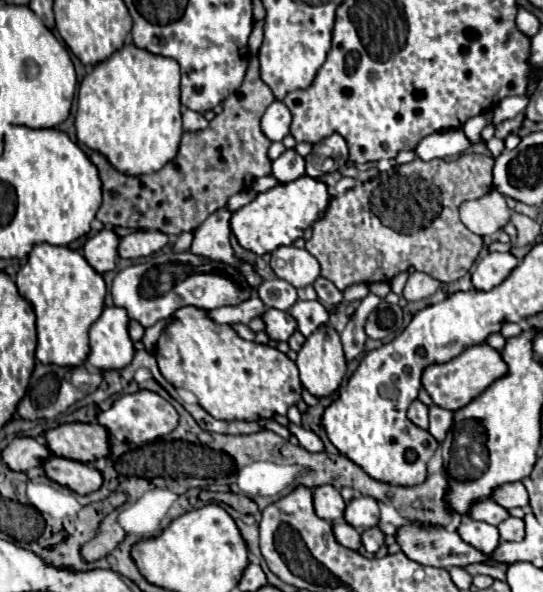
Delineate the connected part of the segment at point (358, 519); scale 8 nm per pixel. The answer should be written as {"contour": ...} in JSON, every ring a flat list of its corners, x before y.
{"contour":[[356,494,344,510,344,518,348,524,352,524,354,528,372,528,378,524,380,520,380,512,378,512,378,504,374,498,370,496,362,496]]}

